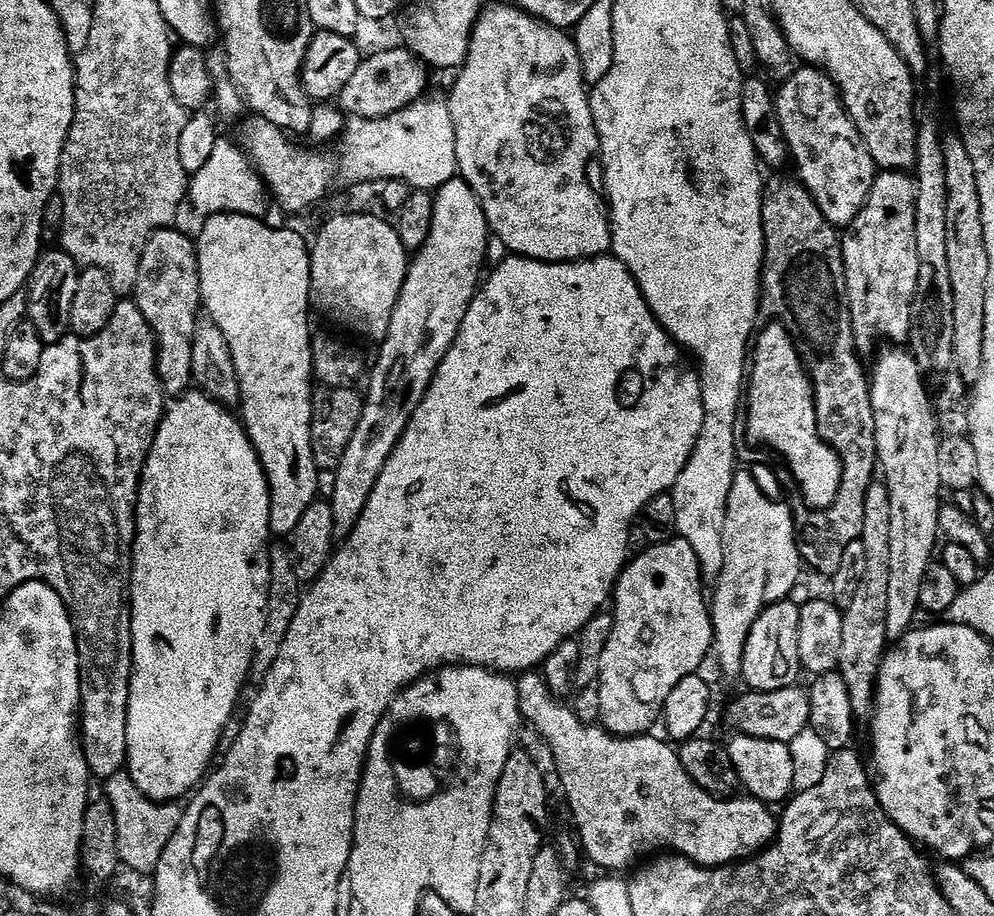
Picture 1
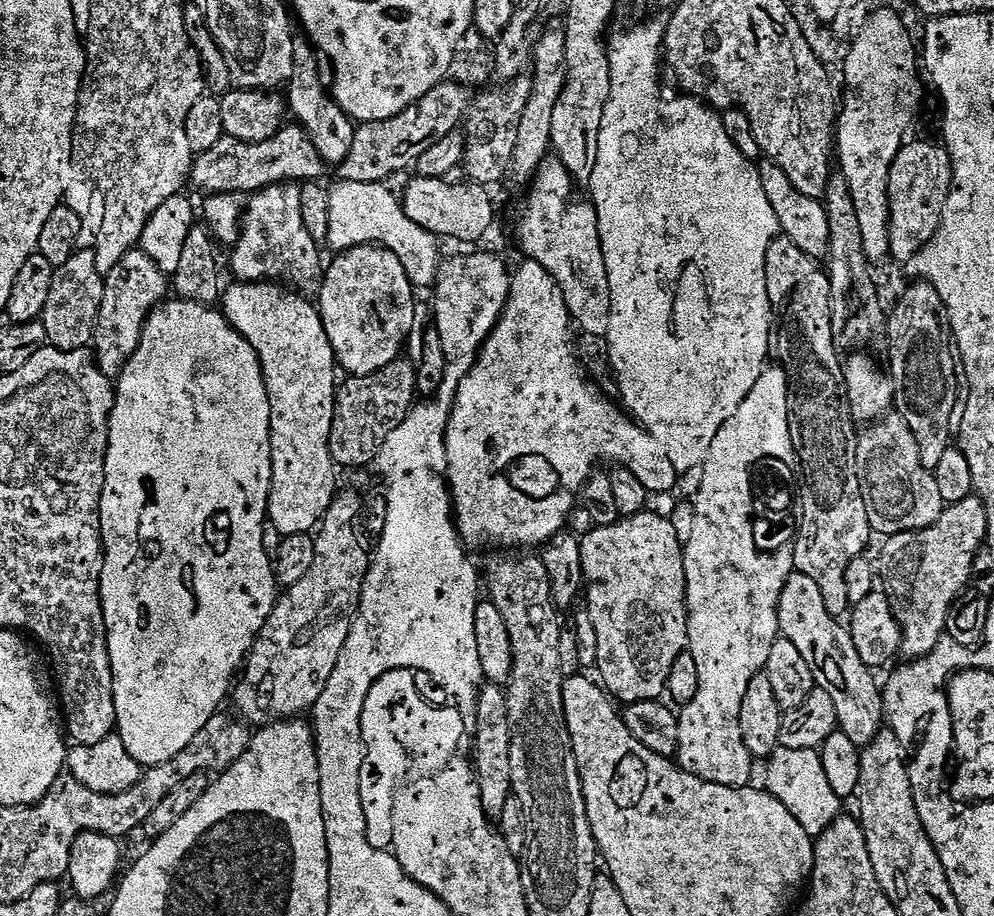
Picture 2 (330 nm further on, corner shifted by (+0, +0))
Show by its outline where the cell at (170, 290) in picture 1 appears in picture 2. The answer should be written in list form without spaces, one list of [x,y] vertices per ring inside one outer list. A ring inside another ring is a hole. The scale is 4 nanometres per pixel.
[[[141,250],[128,252],[120,259],[118,266],[114,266],[114,270],[106,273],[102,306],[96,323],[94,355],[100,369],[110,378],[119,377],[124,371],[124,363],[132,357],[134,350],[138,350],[144,323],[169,292],[169,277]]]

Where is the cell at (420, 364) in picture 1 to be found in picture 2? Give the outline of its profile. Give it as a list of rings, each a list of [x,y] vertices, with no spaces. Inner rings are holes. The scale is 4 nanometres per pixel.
[[[179,298],[165,299],[150,313],[147,322],[144,323],[142,338],[138,342],[138,350],[134,350],[132,357],[124,363],[124,371],[120,373],[118,379],[115,381],[114,387],[116,390],[116,401],[112,407],[110,422],[108,423],[108,453],[106,454],[106,470],[104,471],[104,489],[102,490],[102,498],[100,499],[100,538],[104,554],[104,565],[100,571],[100,605],[104,611],[104,625],[108,631],[108,653],[110,654],[110,662],[112,663],[116,732],[122,738],[126,750],[130,750],[130,754],[140,765],[155,766],[157,764],[170,762],[175,756],[182,754],[182,750],[186,750],[186,746],[190,746],[190,742],[194,742],[194,734],[198,734],[198,730],[202,730],[202,726],[206,726],[206,722],[210,722],[210,718],[221,711],[220,703],[222,703],[227,696],[229,699],[230,689],[233,687],[238,673],[243,669],[249,652],[252,651],[252,644],[256,640],[256,635],[262,630],[262,626],[266,626],[266,622],[270,618],[270,614],[274,610],[278,599],[278,585],[276,583],[274,560],[270,555],[270,548],[268,552],[267,546],[264,545],[264,524],[266,528],[266,521],[268,520],[268,495],[272,492],[270,402],[266,394],[264,375],[260,369],[259,356],[257,356],[256,351],[250,346],[250,342],[246,342],[246,338],[236,332],[231,322],[224,317],[223,311],[206,304],[199,304],[197,300],[182,300]]]

